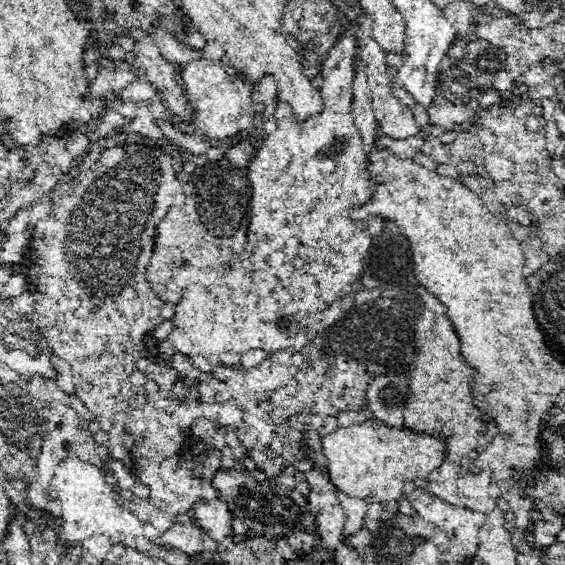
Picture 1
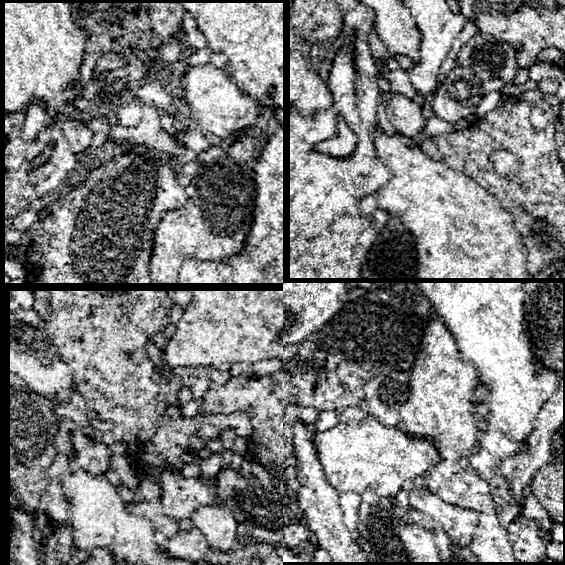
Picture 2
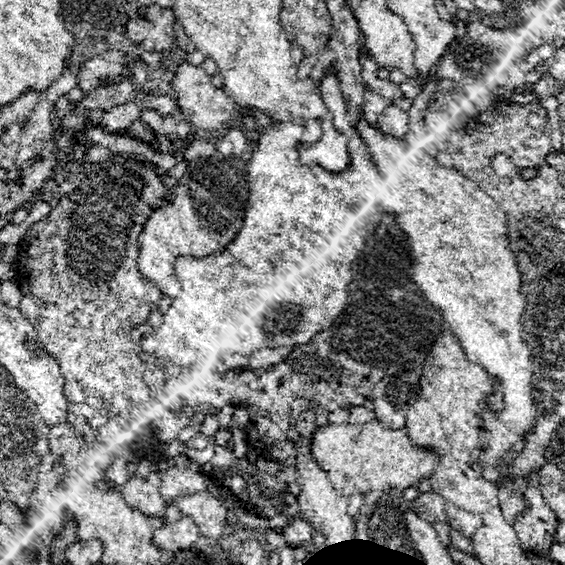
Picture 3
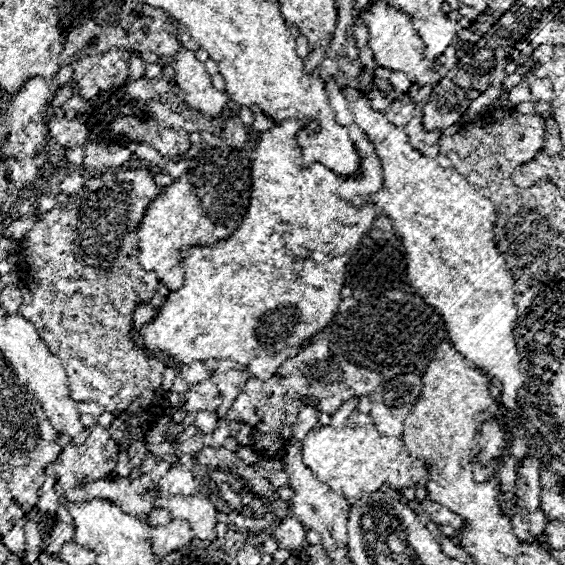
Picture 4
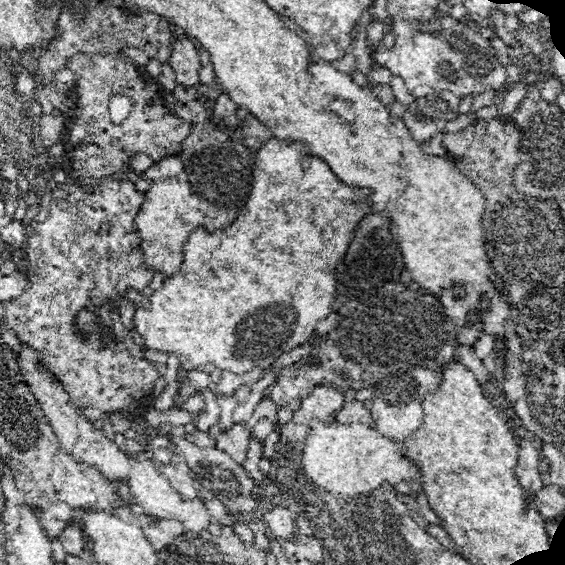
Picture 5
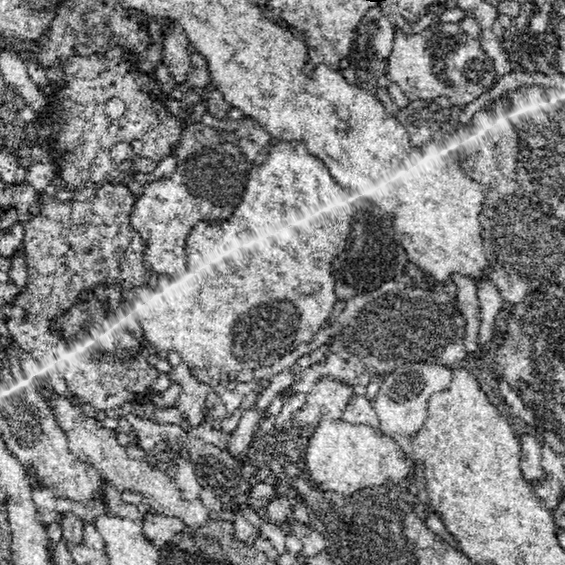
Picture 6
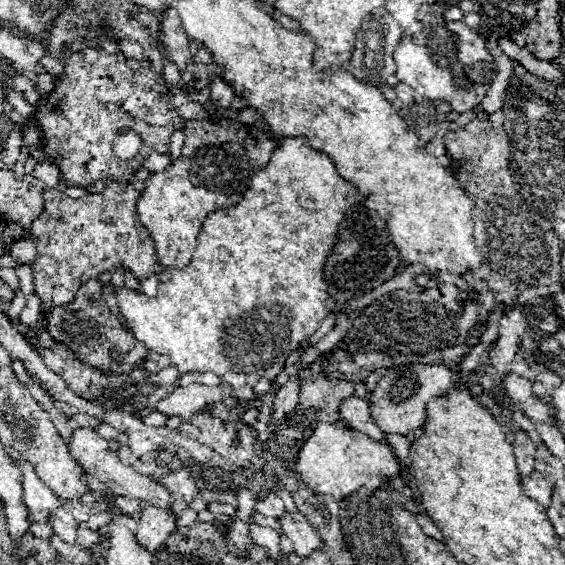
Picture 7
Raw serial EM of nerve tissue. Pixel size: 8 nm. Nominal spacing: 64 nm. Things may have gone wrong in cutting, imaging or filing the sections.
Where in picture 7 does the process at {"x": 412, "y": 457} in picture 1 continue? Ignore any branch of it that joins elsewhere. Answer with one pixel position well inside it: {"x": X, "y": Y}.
{"x": 334, "y": 462}

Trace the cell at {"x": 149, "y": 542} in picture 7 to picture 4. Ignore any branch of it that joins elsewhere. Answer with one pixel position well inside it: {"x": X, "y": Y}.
{"x": 166, "y": 539}

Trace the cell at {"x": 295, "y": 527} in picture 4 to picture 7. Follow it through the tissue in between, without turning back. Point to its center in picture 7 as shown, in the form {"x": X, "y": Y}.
{"x": 272, "y": 506}

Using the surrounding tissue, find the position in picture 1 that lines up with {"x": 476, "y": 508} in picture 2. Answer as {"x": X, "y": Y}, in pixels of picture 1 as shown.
{"x": 479, "y": 512}

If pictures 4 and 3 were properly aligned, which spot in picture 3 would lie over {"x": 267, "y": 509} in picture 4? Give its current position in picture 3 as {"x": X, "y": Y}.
{"x": 270, "y": 506}

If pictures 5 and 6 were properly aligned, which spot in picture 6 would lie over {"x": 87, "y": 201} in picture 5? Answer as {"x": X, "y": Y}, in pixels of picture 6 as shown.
{"x": 82, "y": 203}

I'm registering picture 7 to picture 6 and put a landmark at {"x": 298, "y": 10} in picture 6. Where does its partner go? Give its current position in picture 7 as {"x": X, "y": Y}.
{"x": 303, "y": 8}

